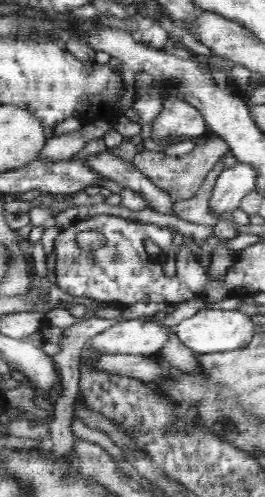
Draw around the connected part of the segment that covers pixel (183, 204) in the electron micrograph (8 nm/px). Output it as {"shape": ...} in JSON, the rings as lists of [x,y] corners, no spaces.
{"shape":[[[222,160],[212,168],[212,172],[206,175],[204,182],[200,185],[198,192],[187,201],[173,201],[171,212],[174,216],[194,222],[194,224],[204,224],[204,226],[214,226],[218,219],[210,214],[210,194],[214,188],[218,175],[225,170]]]}

